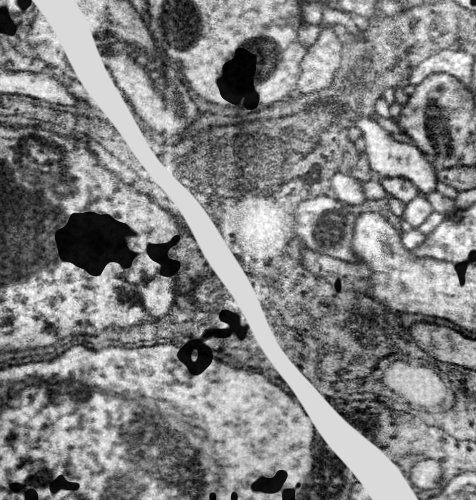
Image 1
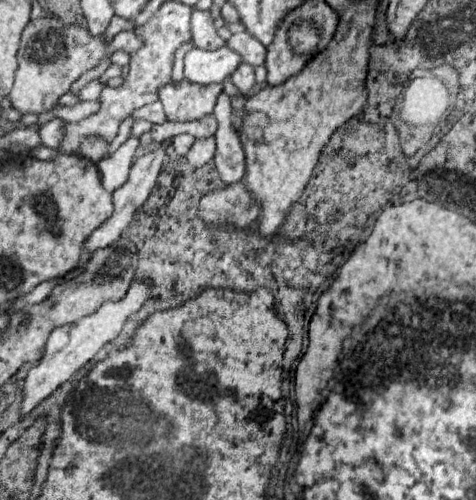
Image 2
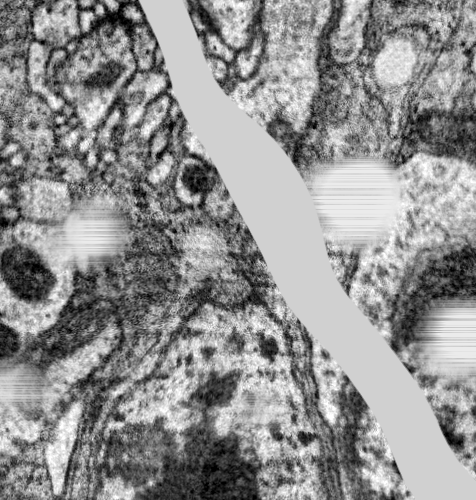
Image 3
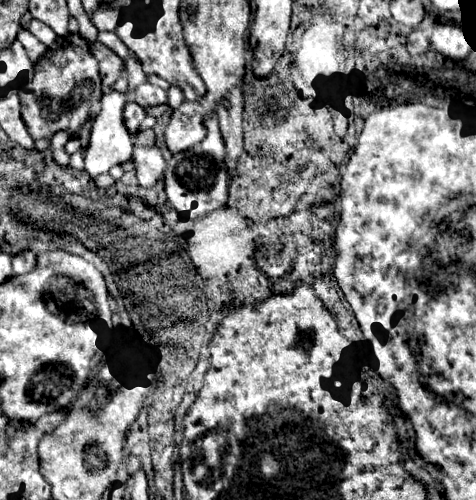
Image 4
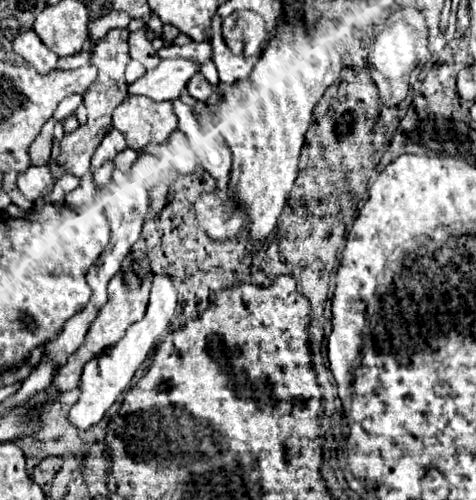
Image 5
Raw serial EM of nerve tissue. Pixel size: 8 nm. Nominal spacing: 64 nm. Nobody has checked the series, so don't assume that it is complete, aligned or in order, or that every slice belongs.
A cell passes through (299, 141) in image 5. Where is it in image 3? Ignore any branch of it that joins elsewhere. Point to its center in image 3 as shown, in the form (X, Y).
(297, 6)

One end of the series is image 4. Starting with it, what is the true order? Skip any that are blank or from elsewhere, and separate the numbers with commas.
4, 1, 3, 2, 5

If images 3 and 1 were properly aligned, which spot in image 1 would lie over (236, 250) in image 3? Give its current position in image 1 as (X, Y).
(257, 264)

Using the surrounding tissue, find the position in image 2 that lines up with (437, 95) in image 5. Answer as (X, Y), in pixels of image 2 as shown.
(458, 149)

